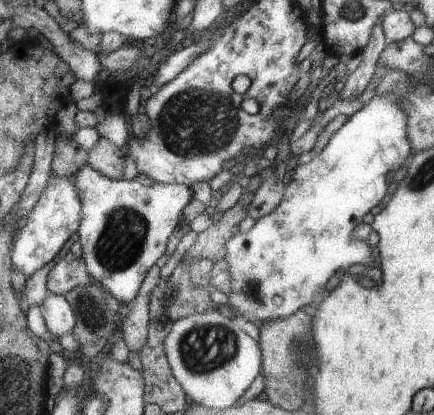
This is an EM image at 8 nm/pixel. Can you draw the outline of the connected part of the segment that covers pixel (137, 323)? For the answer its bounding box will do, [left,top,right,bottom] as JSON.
[119,265,160,356]

